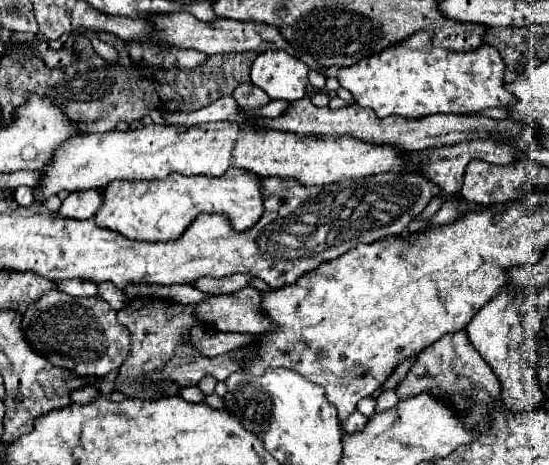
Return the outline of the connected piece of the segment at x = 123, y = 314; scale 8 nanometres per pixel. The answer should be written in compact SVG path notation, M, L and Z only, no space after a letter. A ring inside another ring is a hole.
M134 298L130 300L120 312L118 322L124 324L130 330L130 354L126 356L126 362L120 366L120 376L116 380L116 390L134 396L134 398L154 398L156 392L162 388L168 396L174 396L178 386L174 384L158 384L148 390L142 388L142 382L138 382L138 376L154 372L158 368L164 368L164 364L174 356L174 350L182 344L192 346L190 342L190 328L194 324L200 324L194 316L194 306L180 304L180 302L166 302L166 300L148 300L148 298Z

